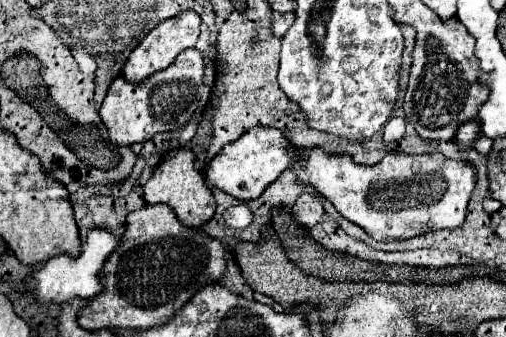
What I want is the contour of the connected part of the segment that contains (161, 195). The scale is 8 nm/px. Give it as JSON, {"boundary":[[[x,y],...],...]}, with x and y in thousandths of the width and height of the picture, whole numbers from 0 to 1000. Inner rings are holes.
{"boundary":[[[350,436],[338,448],[342,466],[334,472],[322,472],[298,531],[283,549],[283,585],[294,608],[306,608],[306,602],[326,602],[334,608],[346,638],[354,638],[354,656],[370,674],[393,674],[397,662],[413,656],[425,632],[425,591],[417,579],[417,561],[409,555],[405,543],[405,525],[401,513],[389,501],[385,478],[385,454],[377,442],[366,442],[366,436]]]}

